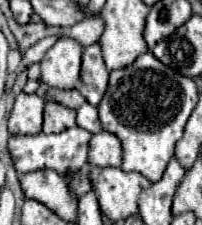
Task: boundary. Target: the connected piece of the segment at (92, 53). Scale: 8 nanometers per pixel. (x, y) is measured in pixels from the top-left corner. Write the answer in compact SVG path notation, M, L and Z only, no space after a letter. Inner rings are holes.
M98 44L86 46L82 54L82 70L80 70L80 86L78 90L82 96L92 104L98 106L104 92L108 88L108 70L104 66L104 58Z

